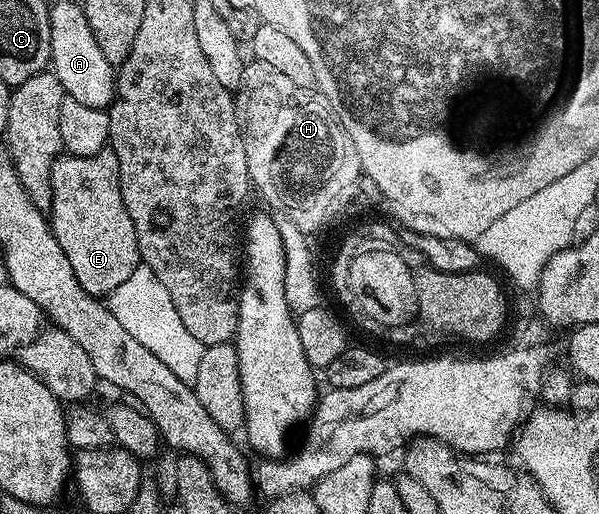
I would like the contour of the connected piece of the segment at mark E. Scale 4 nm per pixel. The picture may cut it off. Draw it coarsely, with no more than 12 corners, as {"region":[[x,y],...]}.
{"region":[[107,147],[60,155],[48,220],[80,287],[109,298],[140,263]]}

